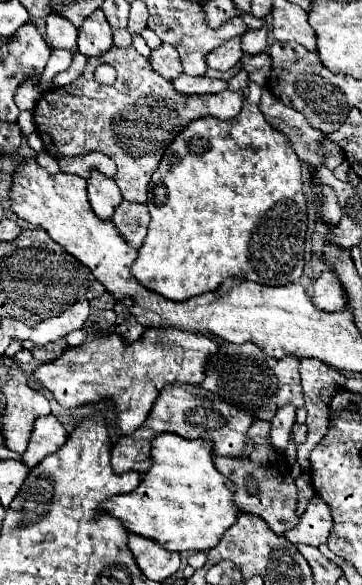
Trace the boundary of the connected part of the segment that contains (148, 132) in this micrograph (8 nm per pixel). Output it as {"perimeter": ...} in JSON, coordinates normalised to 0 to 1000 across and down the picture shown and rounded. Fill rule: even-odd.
{"perimeter":[[[312,79],[301,89],[279,92],[273,99],[246,99],[224,130],[213,137],[202,137],[196,144],[146,150],[146,154],[124,154],[97,181],[102,191],[91,188],[91,205],[97,205],[113,239],[124,246],[130,263],[141,263],[152,270],[174,270],[174,267],[213,270],[213,267],[268,260],[268,256],[296,263],[323,280],[318,311],[340,332],[340,342],[401,349],[406,345],[406,315],[417,308],[417,297],[434,291],[439,274],[445,274],[450,260],[461,256],[461,250],[483,239],[483,229],[494,229],[494,222],[506,222],[539,202],[561,202],[561,198],[588,198],[605,205],[649,202],[666,191],[666,174],[671,174],[671,161],[638,157],[638,154],[616,154],[605,161],[506,164],[478,150],[478,144],[467,137],[439,133],[439,126],[428,126],[417,120],[412,103],[395,99],[373,82],[329,85]],[[273,109],[307,109],[323,120],[323,137],[307,147],[285,147],[257,133],[257,123]]]}

